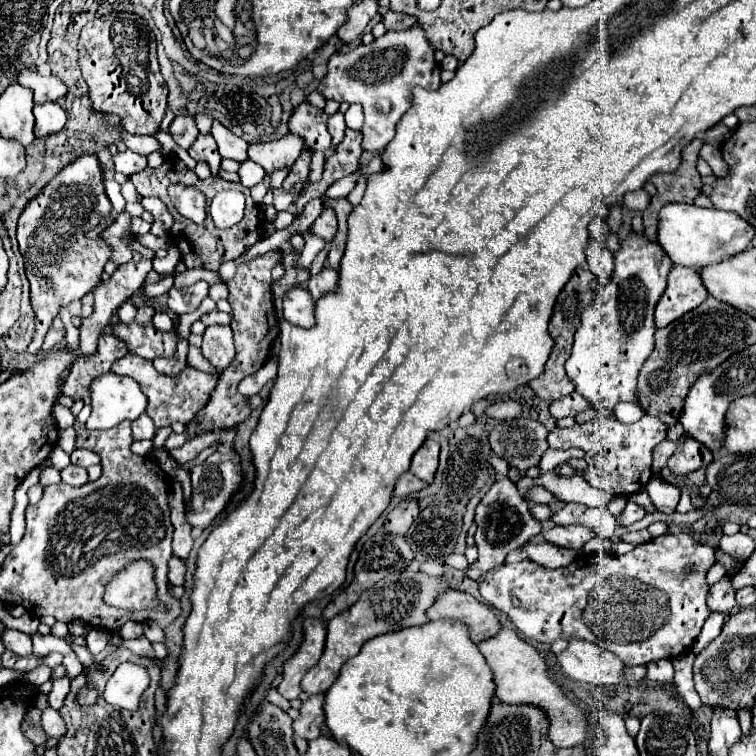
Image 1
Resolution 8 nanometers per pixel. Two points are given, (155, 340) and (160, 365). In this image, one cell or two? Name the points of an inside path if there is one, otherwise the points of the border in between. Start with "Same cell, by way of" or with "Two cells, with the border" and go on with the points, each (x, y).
Two cells, with the border (153, 361), (158, 357), (172, 357), (172, 355), (174, 355), (174, 353), (176, 352), (176, 345), (179, 337)

